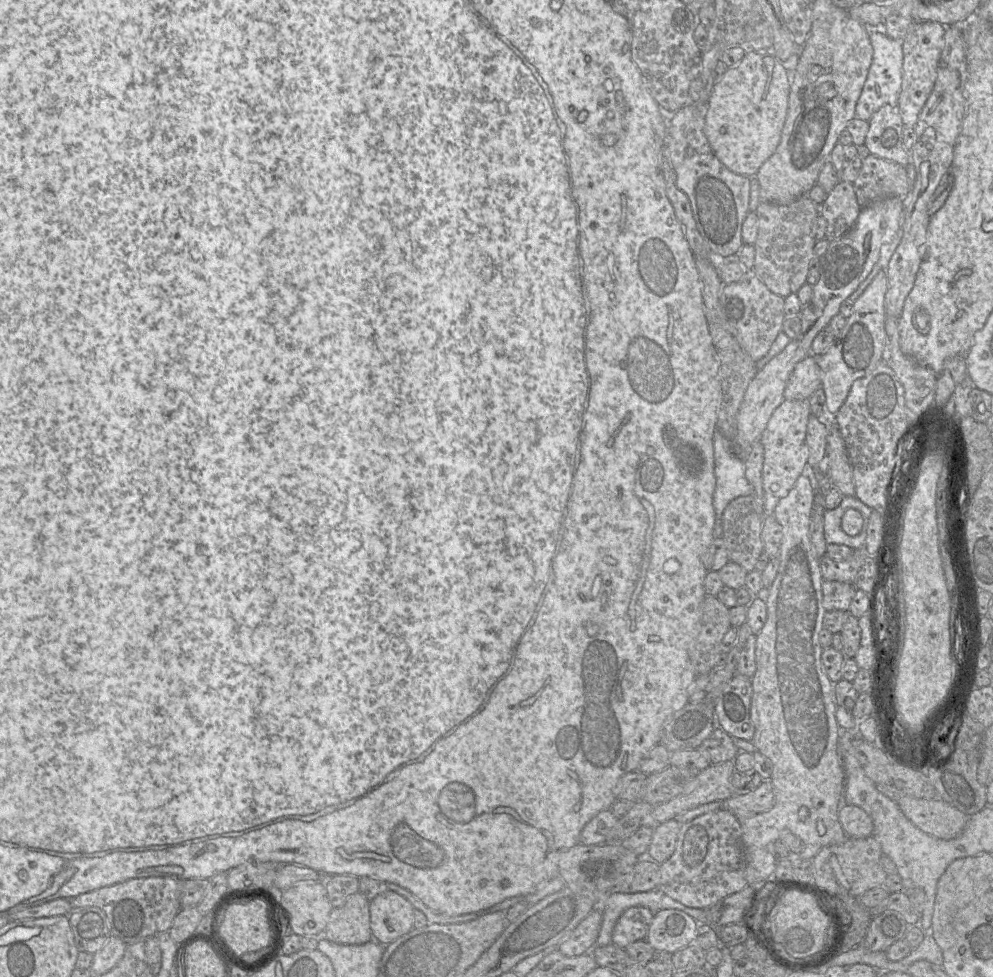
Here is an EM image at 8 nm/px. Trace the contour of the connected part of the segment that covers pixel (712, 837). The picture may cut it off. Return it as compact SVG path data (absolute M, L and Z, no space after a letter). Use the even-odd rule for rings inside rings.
M718 809L681 826L674 853L659 866L659 889L692 908L707 908L744 889L745 854L740 820L730 811Z

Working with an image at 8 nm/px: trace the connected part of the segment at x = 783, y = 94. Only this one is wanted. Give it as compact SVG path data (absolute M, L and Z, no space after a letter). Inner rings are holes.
M747 51L742 60L715 81L707 102L705 135L720 162L730 171L754 177L763 163L775 152L788 112L788 99L793 71L787 71L775 56Z

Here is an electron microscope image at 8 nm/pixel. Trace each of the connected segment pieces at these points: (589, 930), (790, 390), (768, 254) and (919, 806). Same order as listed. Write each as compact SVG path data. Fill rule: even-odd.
M592 910L558 945L565 956L580 956L589 953L598 938L603 913Z
M809 355L795 365L784 390L785 400L807 400L821 387L821 370L814 356Z
M752 179L751 183L751 211L755 210L758 216L758 235L755 241L755 260L753 270L757 277L773 293L786 297L791 293L796 293L807 281L807 275L811 261L814 259L814 246L816 239L813 234L813 224L820 214L821 204L814 202L808 195L803 195L787 205L776 205L760 200L760 186L757 179Z
M903 796L894 801L916 827L940 839L957 837L965 828L969 818L942 800Z

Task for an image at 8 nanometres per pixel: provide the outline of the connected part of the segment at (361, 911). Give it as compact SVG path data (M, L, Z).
M359 892L350 895L341 907L332 909L321 937L345 945L372 941L370 901Z

